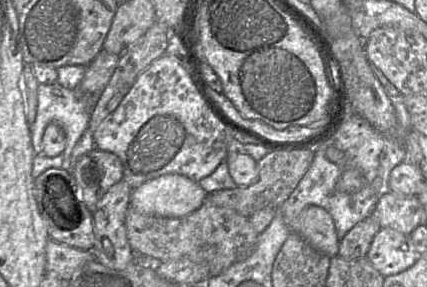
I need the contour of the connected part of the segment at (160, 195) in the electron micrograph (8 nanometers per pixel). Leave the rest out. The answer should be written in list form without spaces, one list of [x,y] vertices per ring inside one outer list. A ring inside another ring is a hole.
[[[166,174],[132,189],[130,207],[147,215],[180,218],[197,210],[207,195],[186,176]]]

